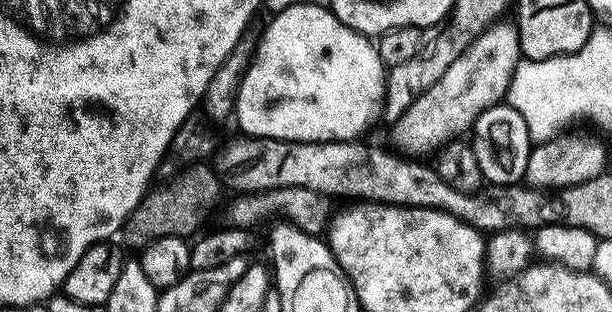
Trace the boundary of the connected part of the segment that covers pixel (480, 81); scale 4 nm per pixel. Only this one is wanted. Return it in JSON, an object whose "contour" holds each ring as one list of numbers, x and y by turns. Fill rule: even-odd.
{"contour":[[493,24,485,34,481,34,472,47,465,50,464,55,394,124,397,151,424,156,420,154,427,150,435,151,440,145,467,135,475,127,476,117,507,95,508,85,522,55,515,25,500,25,504,24]]}

